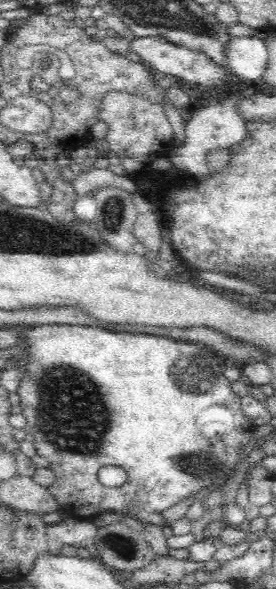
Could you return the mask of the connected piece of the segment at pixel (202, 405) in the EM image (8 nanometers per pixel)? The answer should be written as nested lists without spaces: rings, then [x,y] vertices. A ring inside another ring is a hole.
[[[43,324],[33,327],[26,327],[21,333],[21,342],[24,348],[20,353],[20,362],[16,362],[21,381],[19,383],[17,395],[22,407],[22,415],[27,420],[24,427],[25,432],[34,435],[33,443],[36,453],[49,460],[49,468],[53,470],[57,481],[49,487],[49,494],[57,501],[60,508],[71,515],[81,517],[96,517],[98,514],[119,512],[126,508],[133,508],[136,504],[139,509],[135,511],[139,522],[149,522],[162,529],[171,528],[164,518],[164,511],[176,505],[180,501],[187,499],[191,495],[196,495],[201,489],[209,485],[228,480],[234,473],[234,468],[238,459],[237,455],[243,451],[243,447],[251,441],[255,425],[243,414],[240,395],[231,391],[231,382],[223,376],[219,369],[219,363],[215,357],[209,353],[205,346],[183,341],[173,341],[167,337],[155,337],[155,335],[133,335],[133,333],[113,333],[105,329],[95,329],[95,327],[73,327],[67,324]],[[103,465],[119,465],[123,467],[129,476],[127,482],[121,487],[104,487],[98,481],[97,473]]]

